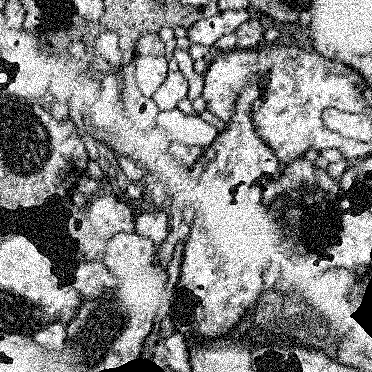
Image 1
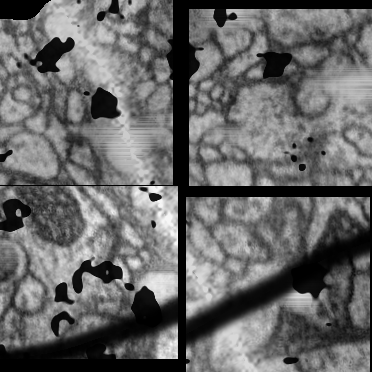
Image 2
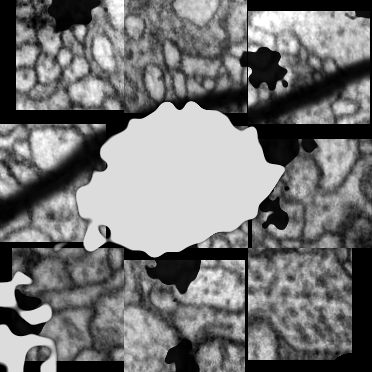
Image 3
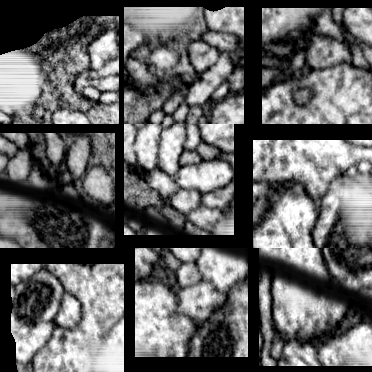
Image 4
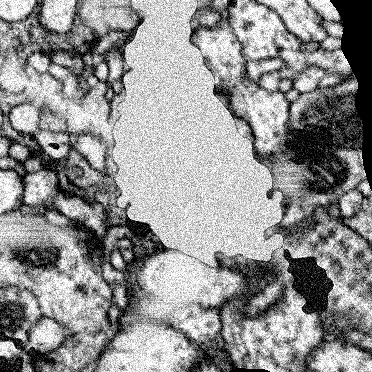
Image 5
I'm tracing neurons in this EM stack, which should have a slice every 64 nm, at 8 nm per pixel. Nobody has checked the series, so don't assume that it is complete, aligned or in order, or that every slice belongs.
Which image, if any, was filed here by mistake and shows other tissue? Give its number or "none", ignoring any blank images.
none

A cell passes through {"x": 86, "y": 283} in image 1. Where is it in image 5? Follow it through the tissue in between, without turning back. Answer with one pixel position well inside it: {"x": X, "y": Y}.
{"x": 202, "y": 326}

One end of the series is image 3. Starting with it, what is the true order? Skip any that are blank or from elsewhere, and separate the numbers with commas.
3, 5, 2, 4, 1

